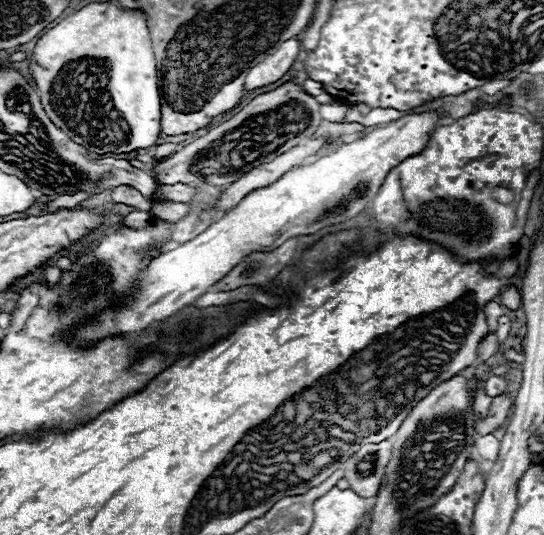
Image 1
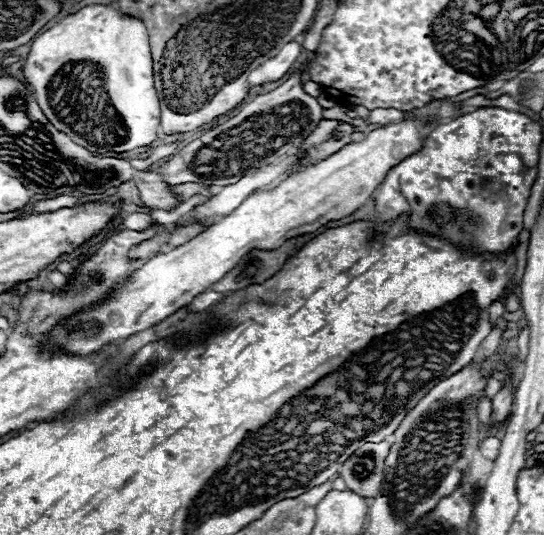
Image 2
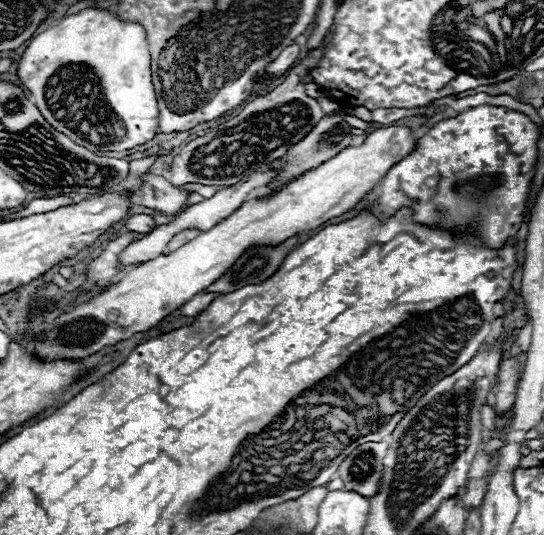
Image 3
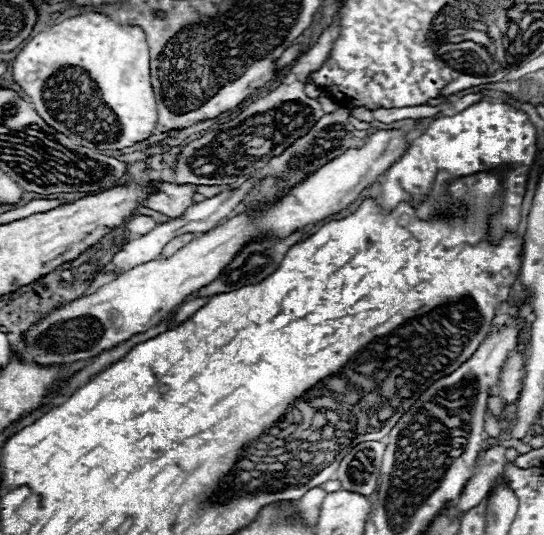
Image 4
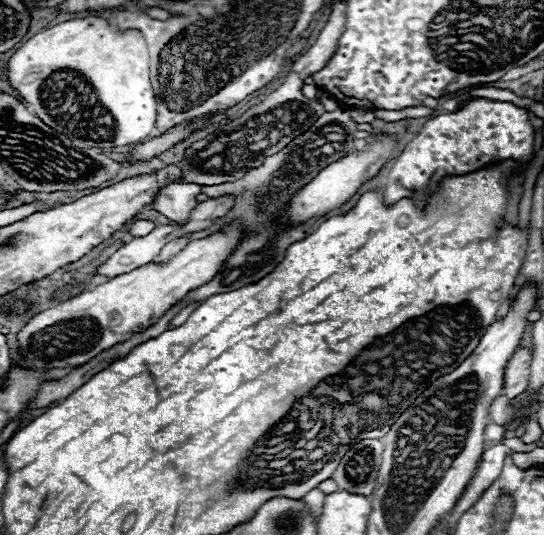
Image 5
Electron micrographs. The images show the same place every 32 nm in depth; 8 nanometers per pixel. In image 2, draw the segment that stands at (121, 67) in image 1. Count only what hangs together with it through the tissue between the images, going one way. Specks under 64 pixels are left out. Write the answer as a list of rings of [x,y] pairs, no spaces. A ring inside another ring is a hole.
[[[90,4],[34,38],[24,64],[24,78],[32,86],[46,118],[76,144],[90,152],[128,152],[150,146],[158,138],[160,100],[154,88],[154,60],[148,30],[140,18],[122,14],[112,6]]]

